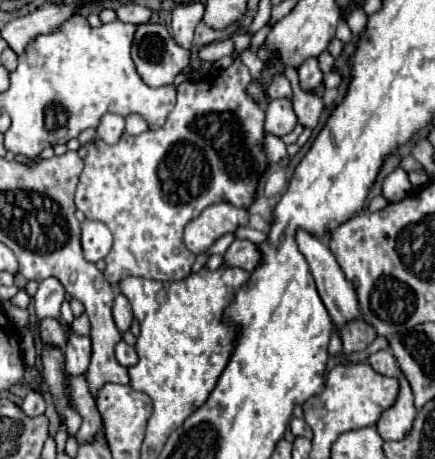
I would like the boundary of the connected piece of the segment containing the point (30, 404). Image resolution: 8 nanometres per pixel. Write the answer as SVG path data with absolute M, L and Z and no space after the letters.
M30 389L28 395L24 397L24 403L22 403L22 409L26 415L42 415L46 411L46 401L42 397L40 391L34 391Z

